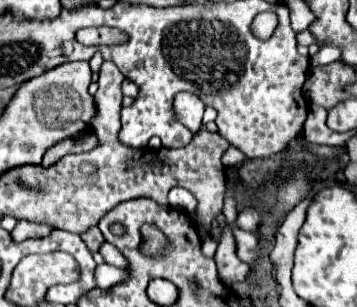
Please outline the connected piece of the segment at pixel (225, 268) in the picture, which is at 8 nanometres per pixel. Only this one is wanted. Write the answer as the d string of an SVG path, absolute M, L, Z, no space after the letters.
M223 228L217 252L215 252L215 264L219 270L219 278L225 286L231 286L233 282L245 280L249 266L241 262L235 254L235 240L231 238L231 228Z

